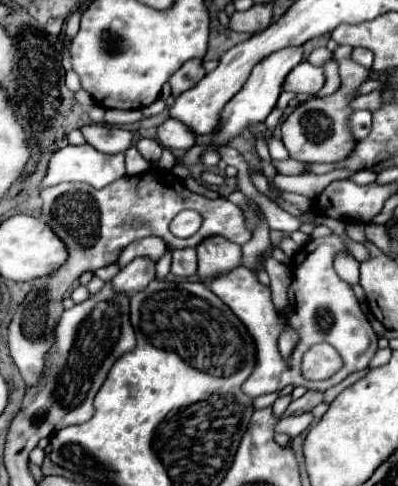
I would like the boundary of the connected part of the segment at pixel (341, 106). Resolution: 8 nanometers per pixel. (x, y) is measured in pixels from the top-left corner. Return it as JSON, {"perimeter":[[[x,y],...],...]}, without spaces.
{"perimeter":[[[339,46],[333,54],[335,60],[339,62],[339,74],[341,74],[341,88],[333,96],[327,98],[313,98],[297,106],[287,120],[281,124],[281,134],[283,134],[283,144],[289,150],[289,156],[299,160],[299,162],[337,162],[343,160],[355,146],[355,138],[351,136],[347,128],[347,118],[351,114],[349,110],[349,100],[353,98],[357,86],[369,78],[369,70],[355,64],[351,56],[351,46]]]}

